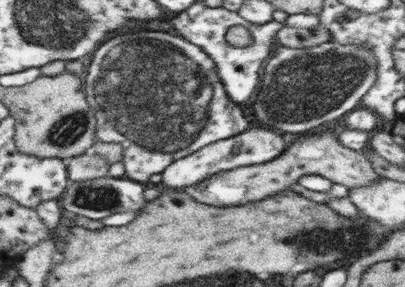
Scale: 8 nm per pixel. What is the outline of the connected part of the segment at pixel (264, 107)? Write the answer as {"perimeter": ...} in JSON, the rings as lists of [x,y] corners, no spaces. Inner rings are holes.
{"perimeter":[[[275,42],[275,47],[265,65],[261,89],[256,91],[253,111],[263,127],[279,128],[282,133],[303,133],[327,121],[344,117],[360,107],[361,97],[377,81],[377,58],[369,46],[325,42],[320,46],[291,48]]]}

